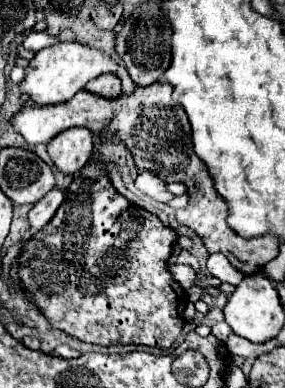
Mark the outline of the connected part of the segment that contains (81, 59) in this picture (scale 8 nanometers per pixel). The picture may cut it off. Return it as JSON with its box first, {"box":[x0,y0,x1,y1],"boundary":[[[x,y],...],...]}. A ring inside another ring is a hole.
{"box":[19,42,138,106],"boundary":[[[59,42],[59,44],[53,44],[45,50],[37,52],[35,58],[25,68],[25,80],[19,86],[21,86],[21,92],[29,94],[29,98],[39,106],[61,104],[61,102],[71,100],[79,90],[85,88],[85,84],[89,80],[93,80],[101,74],[115,74],[121,80],[124,94],[130,94],[138,88],[123,66],[113,62],[105,52],[101,52],[97,48],[89,48],[79,42]]]}

